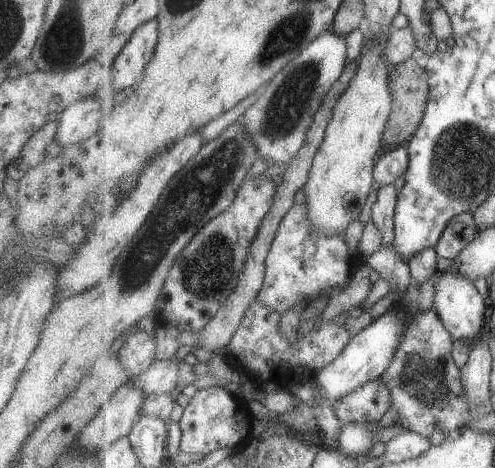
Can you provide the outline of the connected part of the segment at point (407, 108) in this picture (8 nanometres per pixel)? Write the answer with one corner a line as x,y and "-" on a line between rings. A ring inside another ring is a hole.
408,58
405,62
392,66
393,110
384,131
385,146
406,144
423,122
428,110
430,76
425,62

